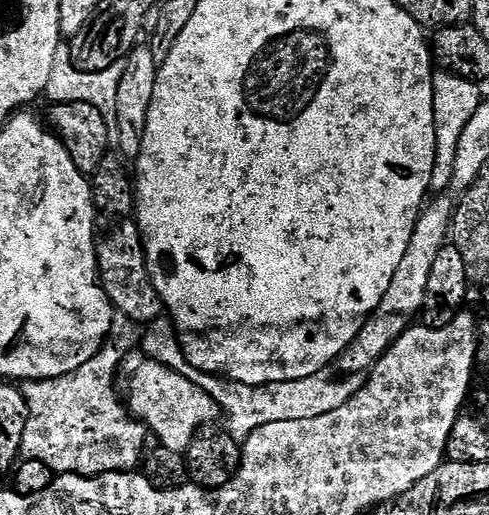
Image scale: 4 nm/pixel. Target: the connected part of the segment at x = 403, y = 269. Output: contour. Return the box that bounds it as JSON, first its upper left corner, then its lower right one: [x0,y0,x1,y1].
[364,195,454,346]

